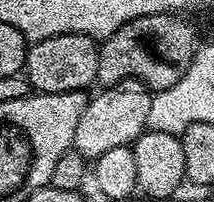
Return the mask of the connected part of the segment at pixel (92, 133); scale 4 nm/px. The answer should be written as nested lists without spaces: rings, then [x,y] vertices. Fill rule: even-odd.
[[[123,81],[119,87],[105,87],[101,94],[90,96],[79,123],[75,126],[73,149],[86,159],[96,159],[114,147],[132,146],[147,128],[147,111],[151,111],[153,93],[139,81]]]

